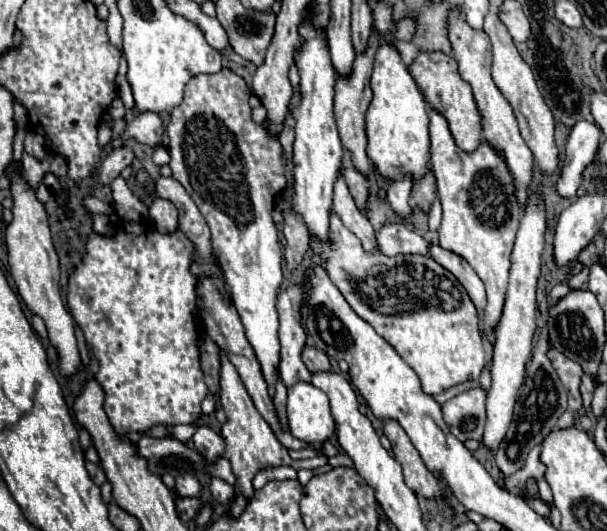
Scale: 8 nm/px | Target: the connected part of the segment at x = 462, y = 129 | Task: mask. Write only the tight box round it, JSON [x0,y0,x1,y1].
[408,52,482,152]

